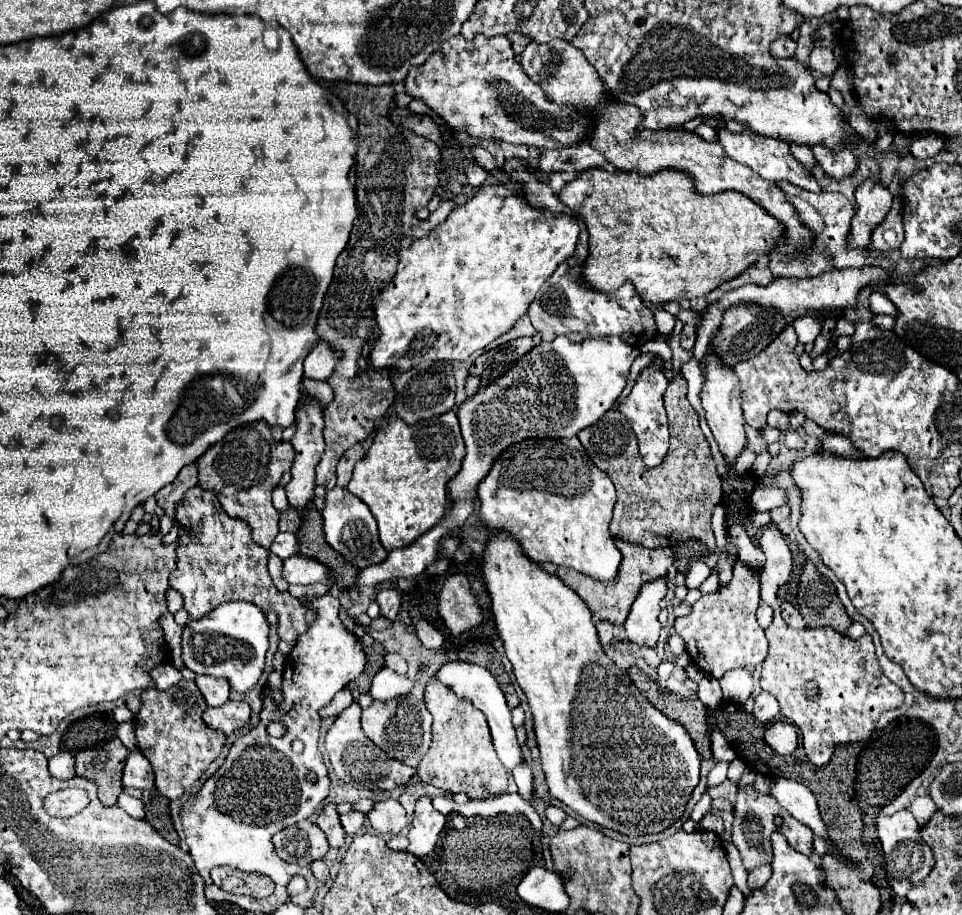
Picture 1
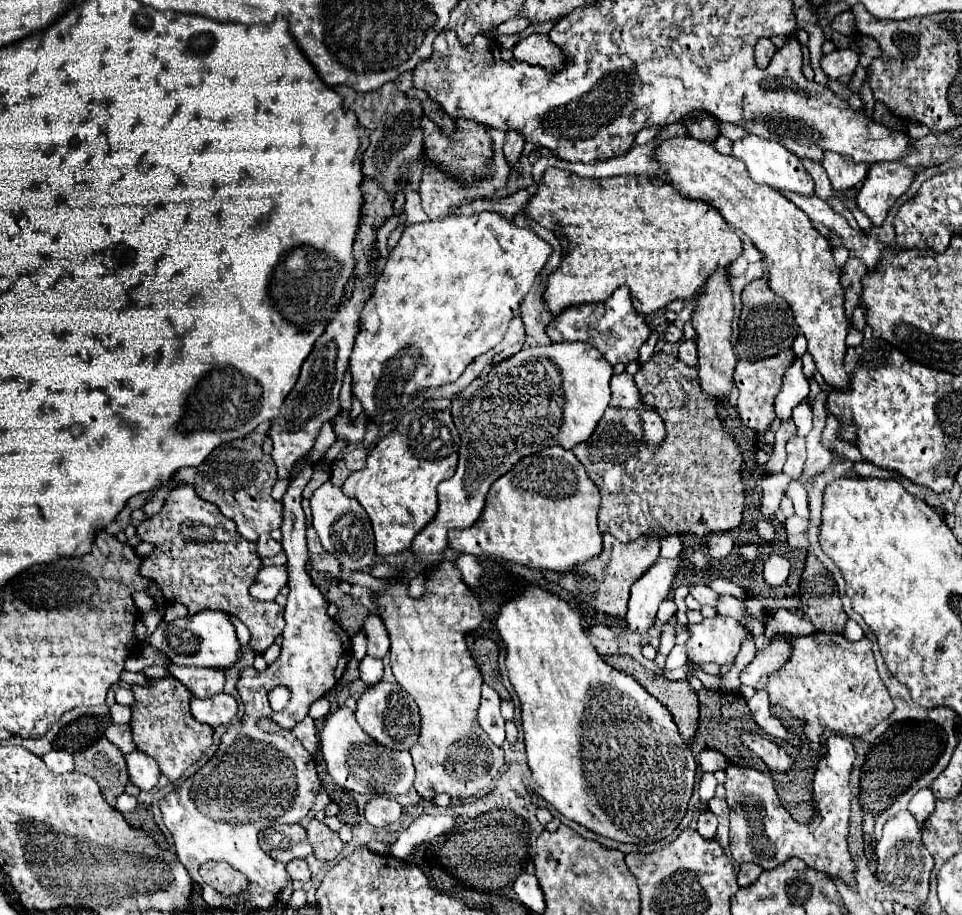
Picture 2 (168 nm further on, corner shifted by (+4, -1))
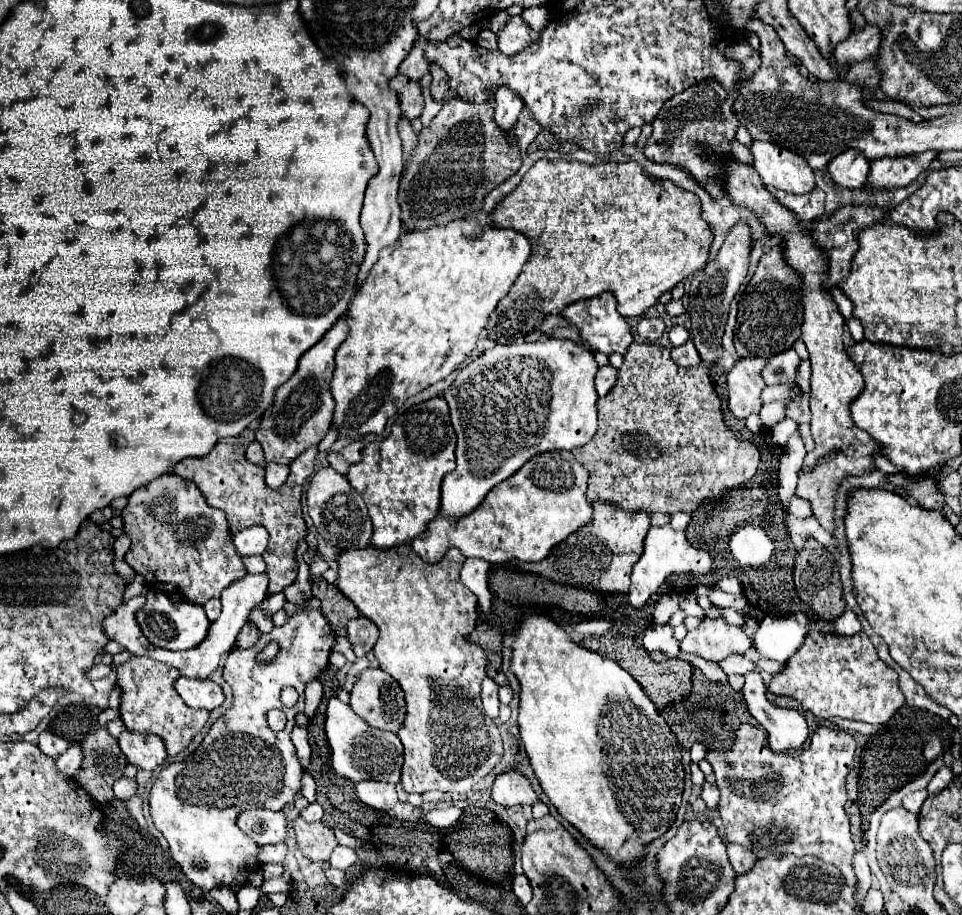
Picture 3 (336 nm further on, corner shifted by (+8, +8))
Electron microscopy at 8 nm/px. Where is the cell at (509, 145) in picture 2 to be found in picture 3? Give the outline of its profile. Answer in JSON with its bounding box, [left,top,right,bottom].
[494,90,524,130]

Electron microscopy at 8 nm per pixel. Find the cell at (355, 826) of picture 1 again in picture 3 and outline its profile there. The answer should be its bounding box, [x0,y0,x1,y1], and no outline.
[300,804,324,822]

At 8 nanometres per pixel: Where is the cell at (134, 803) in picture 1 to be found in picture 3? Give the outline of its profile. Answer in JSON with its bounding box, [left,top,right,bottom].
[114,776,136,800]

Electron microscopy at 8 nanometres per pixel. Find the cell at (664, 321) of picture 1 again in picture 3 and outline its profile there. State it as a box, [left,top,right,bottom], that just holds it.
[668,326,688,346]

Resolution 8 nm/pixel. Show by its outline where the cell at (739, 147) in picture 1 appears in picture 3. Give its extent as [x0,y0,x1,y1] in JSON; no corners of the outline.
[750,140,816,194]

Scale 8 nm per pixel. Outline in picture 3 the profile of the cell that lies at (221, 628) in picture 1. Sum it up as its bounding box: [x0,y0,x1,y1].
[138,592,210,650]

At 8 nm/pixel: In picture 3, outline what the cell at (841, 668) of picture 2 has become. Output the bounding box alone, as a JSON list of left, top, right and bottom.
[766,632,904,726]

